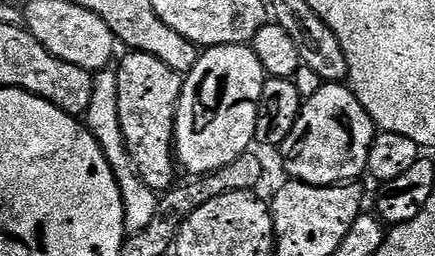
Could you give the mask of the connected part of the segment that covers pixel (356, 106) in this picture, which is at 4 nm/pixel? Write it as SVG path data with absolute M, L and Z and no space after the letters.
M327 82L315 92L315 96L304 99L301 119L281 142L283 149L297 154L293 162L298 170L296 181L309 182L313 186L336 186L352 183L368 171L375 123L365 111L360 97L347 87L340 82Z

